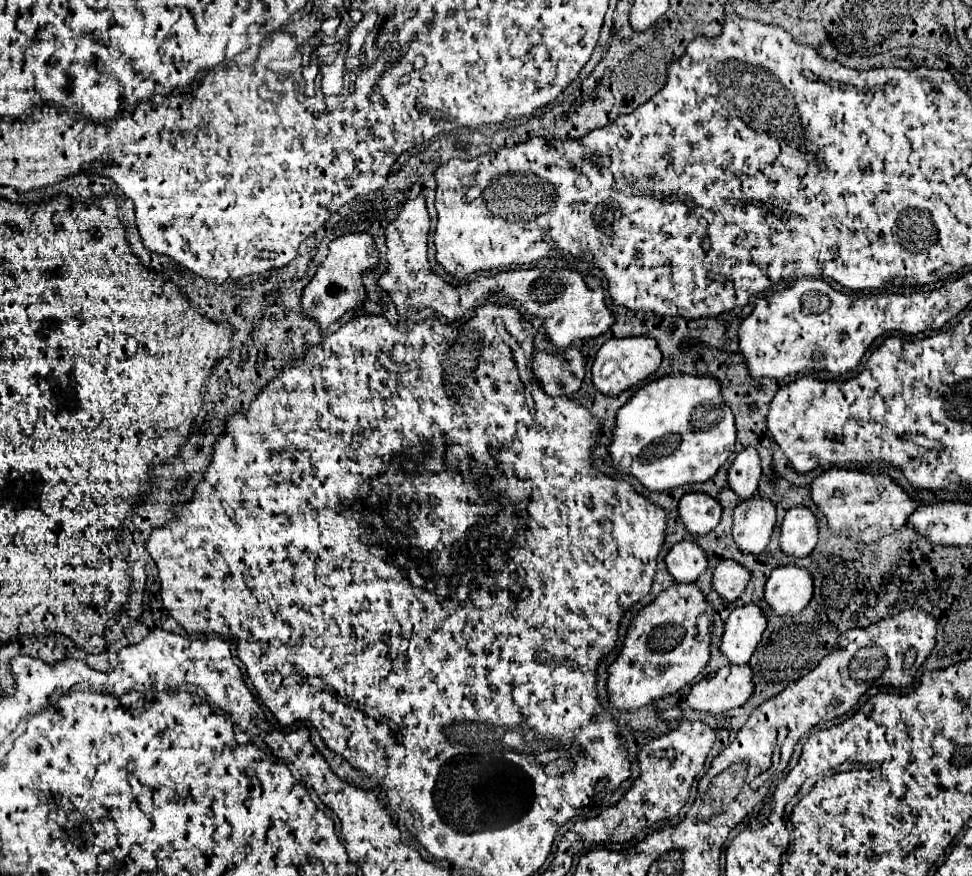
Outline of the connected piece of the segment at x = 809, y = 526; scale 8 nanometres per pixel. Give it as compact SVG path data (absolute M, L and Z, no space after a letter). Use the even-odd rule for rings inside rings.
M795 506L783 518L781 550L797 558L803 558L811 554L811 550L815 548L817 534L819 534L819 522L811 514L811 510L807 510L805 506Z

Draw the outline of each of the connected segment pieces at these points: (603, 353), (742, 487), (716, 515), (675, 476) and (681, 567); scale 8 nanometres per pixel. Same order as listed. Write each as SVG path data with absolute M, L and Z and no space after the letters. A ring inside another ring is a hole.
M629 336L629 338L611 338L607 340L593 362L593 384L599 388L601 394L617 396L623 390L639 384L647 376L651 376L663 360L663 354L657 346L657 340L651 336ZM627 362L627 364L623 364Z
M745 448L735 462L729 468L727 480L731 484L731 488L735 490L735 494L743 500L747 500L749 496L755 494L757 484L761 478L761 460L759 460L759 452L755 448Z
M705 492L685 494L679 502L679 516L687 530L695 536L713 530L721 520L721 512L721 504Z
M669 374L659 380L645 384L633 394L633 398L617 412L617 426L613 432L613 442L609 454L613 466L637 478L647 490L671 490L677 486L711 480L717 470L733 454L735 446L735 416L727 404L723 404L721 382L711 376L691 376L691 374Z
M681 540L671 548L665 562L675 582L695 582L707 570L709 556L695 540Z

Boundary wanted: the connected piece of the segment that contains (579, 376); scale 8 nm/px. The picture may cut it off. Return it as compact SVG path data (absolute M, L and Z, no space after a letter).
M577 346L553 356L537 352L533 356L533 372L541 380L549 396L573 396L585 378L585 356Z

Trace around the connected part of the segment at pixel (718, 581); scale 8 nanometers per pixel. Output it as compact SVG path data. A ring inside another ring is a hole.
M723 560L717 564L715 572L713 572L713 588L727 600L727 602L733 602L737 600L743 590L747 588L751 580L751 572L735 562L735 560Z

